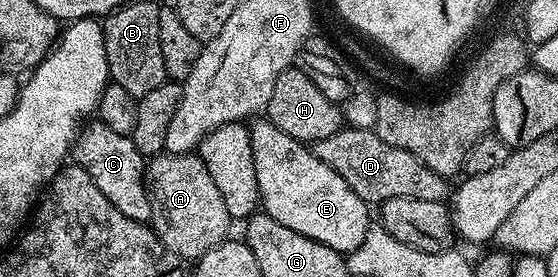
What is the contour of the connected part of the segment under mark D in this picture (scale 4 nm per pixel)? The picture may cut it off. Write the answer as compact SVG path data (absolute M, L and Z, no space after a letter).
M342 126L337 132L312 145L313 153L331 170L335 170L366 202L380 202L392 196L415 196L428 200L444 201L450 195L451 184L415 154L399 146L391 146L377 136L376 131L367 128Z

